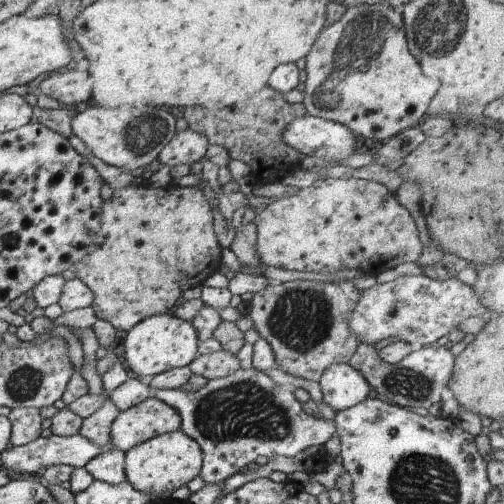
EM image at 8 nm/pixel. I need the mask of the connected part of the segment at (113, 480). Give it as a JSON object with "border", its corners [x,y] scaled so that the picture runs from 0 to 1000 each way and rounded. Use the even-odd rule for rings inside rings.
{"border":[[[216,889],[175,915],[169,931],[190,950],[226,964],[252,954],[248,940],[248,897]]]}

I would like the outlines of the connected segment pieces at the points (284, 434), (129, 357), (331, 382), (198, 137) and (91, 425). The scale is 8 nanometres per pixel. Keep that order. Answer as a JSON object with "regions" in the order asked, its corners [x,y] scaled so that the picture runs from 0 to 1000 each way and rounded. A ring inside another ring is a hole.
{"regions":[[[[504,728],[415,754],[389,778],[363,772],[300,778],[306,790],[349,812],[359,829],[357,853],[397,883],[405,909],[395,942],[407,964],[446,954],[496,917],[508,917],[508,909],[587,905],[603,889],[643,883],[669,865],[667,837],[609,821],[579,768],[548,762],[532,742]]],[[[345,617],[288,631],[236,673],[244,681],[246,706],[258,734],[286,754],[343,730],[371,726],[395,704],[397,677],[389,651],[381,639],[353,631]]],[[[690,720],[651,728],[633,762],[643,802],[667,819],[714,802],[734,782],[732,758]]],[[[373,252],[371,258],[353,258],[341,278],[321,294],[313,308],[319,325],[343,331],[353,325],[383,327],[397,313],[411,310],[415,278],[403,264],[387,262]]],[[[216,790],[210,792],[210,802],[187,817],[179,825],[165,831],[155,861],[179,871],[190,885],[212,885],[218,873],[218,841],[234,825],[236,813],[226,806],[226,798]]]]}

